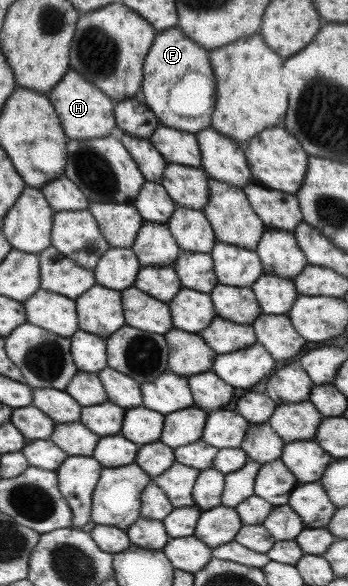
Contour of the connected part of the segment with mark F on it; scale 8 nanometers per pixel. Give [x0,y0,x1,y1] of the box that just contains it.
[139,27,215,134]

